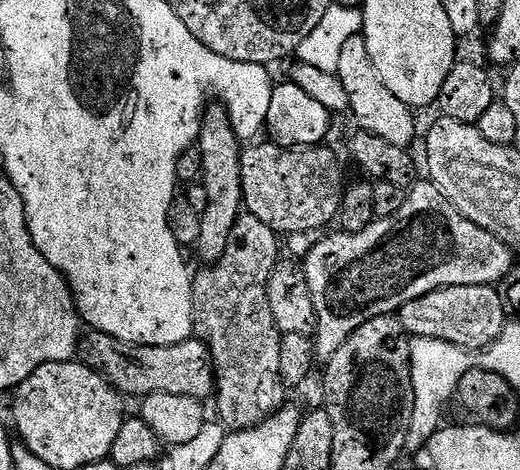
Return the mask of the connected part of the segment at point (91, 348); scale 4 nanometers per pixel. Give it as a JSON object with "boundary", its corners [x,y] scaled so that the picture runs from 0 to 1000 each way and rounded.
{"boundary":[[[177,706],[177,713],[163,717],[158,728],[158,753],[163,764],[187,789],[204,798],[206,811],[213,815],[225,832],[246,838],[269,838],[283,843],[288,838],[340,838],[342,843],[365,843],[367,847],[398,849],[412,830],[412,781],[398,736],[385,723],[363,723],[344,728],[333,736],[271,736],[256,740],[237,728],[227,728],[213,719],[210,711]]]}

